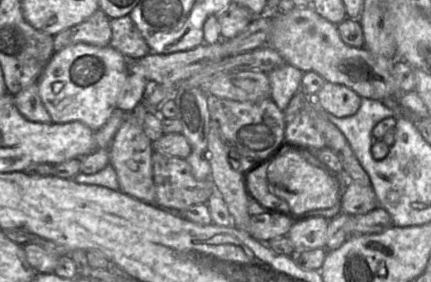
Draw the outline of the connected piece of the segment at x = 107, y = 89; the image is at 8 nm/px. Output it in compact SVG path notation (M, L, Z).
M70 45L55 52L37 82L41 101L52 122L81 122L94 132L117 111L117 98L129 75L129 60L111 45Z

